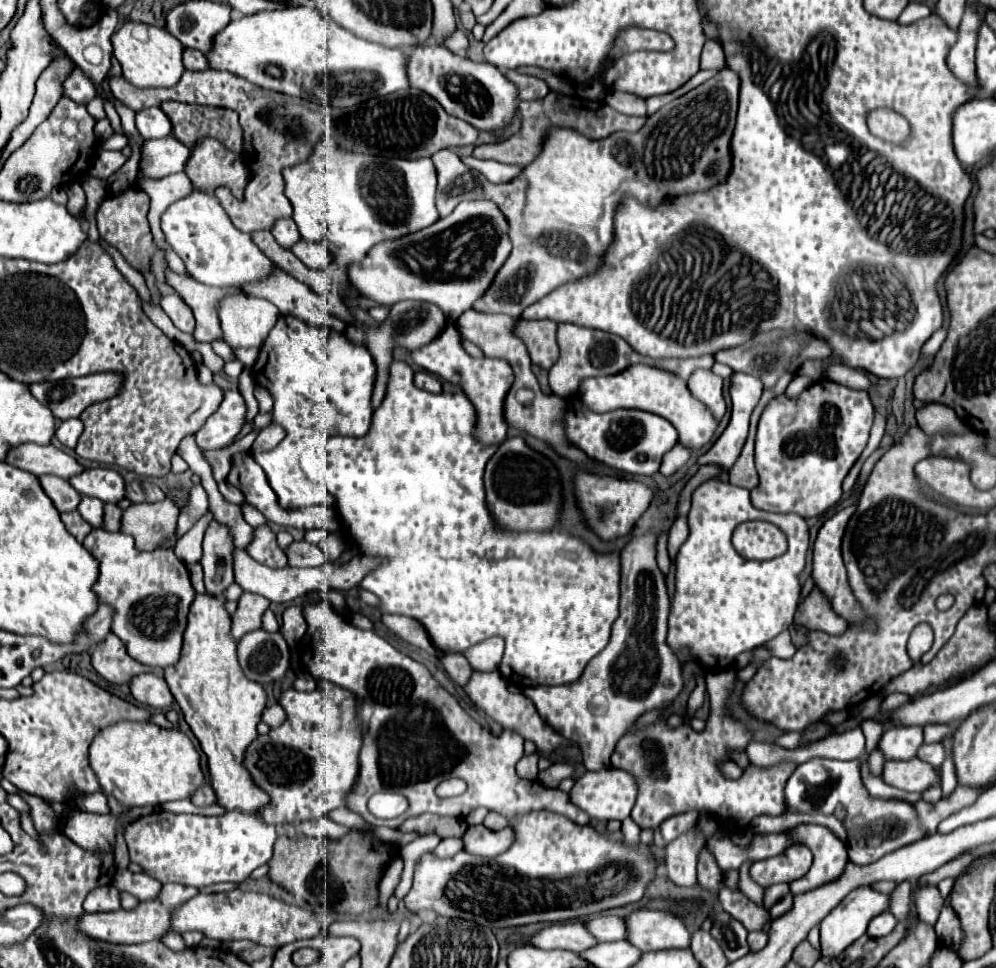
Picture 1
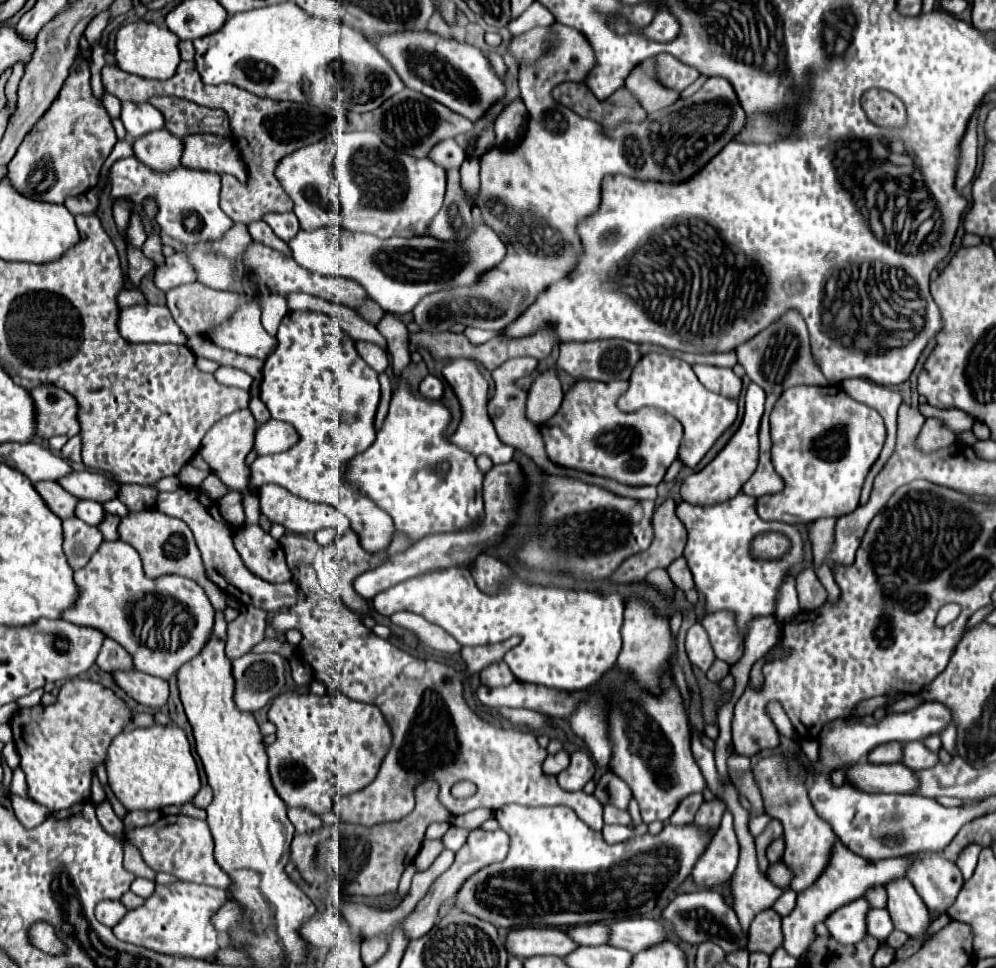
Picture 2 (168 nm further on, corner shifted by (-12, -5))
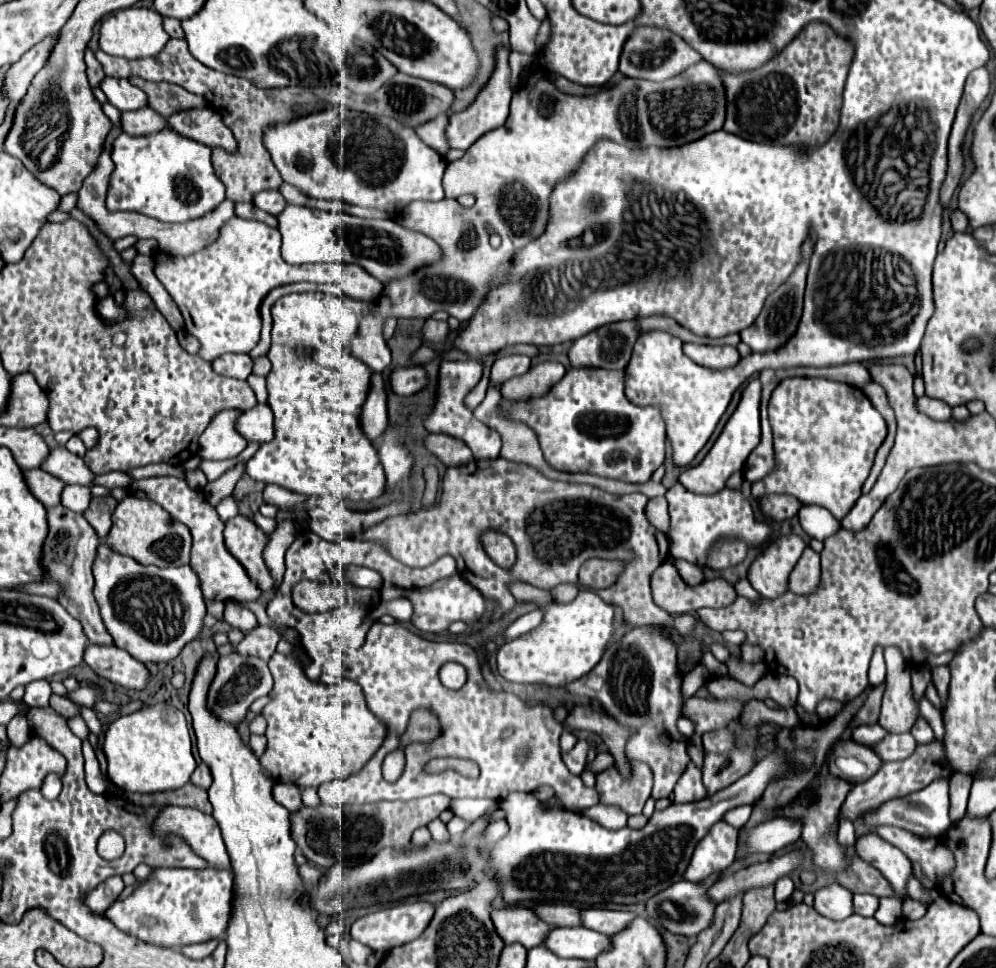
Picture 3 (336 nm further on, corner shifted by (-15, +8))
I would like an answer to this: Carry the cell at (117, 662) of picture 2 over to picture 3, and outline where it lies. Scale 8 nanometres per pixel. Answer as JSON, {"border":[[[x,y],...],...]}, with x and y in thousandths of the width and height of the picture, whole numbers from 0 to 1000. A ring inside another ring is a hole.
{"border":[[[56,522],[56,524],[48,526],[48,542],[50,542],[50,546],[48,546],[48,557],[44,561],[42,582],[48,590],[48,596],[54,598],[54,600],[60,600],[66,606],[64,615],[58,621],[68,629],[70,635],[74,635],[84,646],[84,652],[86,652],[90,664],[94,664],[94,666],[114,666],[112,656],[104,648],[104,642],[98,633],[96,619],[92,615],[92,606],[94,606],[92,580],[94,580],[96,567],[100,563],[100,557],[96,555],[96,549],[92,546],[92,542],[88,542],[84,532],[72,530],[70,526],[64,526],[62,522]]]}

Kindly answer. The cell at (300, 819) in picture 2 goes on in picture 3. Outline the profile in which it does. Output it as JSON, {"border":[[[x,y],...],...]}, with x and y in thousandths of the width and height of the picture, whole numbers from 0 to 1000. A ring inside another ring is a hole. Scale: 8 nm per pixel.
{"border":[[[277,809],[275,811],[275,825],[285,832],[289,838],[297,840],[299,836],[305,834],[303,823],[301,823],[301,813],[289,811],[289,809]]]}

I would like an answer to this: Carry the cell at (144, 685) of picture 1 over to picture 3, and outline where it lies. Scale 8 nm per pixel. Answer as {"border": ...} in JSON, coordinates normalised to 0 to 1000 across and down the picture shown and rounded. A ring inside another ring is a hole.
{"border":[[[88,666],[84,683],[104,701],[122,708],[127,712],[143,714],[151,706],[151,691],[137,683],[129,673],[112,666],[112,668],[100,668],[100,666]]]}

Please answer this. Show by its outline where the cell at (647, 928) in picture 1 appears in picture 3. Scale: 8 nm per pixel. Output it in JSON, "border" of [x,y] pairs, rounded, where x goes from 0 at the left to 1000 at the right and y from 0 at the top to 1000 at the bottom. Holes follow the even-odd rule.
{"border":[[[586,939],[584,941],[584,954],[590,960],[602,962],[612,968],[627,962],[627,958],[631,958],[637,949],[639,949],[639,943],[633,943],[633,941],[610,941],[610,939]]]}

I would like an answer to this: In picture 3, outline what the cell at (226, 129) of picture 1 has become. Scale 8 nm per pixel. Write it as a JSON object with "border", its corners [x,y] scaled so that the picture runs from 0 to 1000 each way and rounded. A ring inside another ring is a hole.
{"border":[[[133,80],[131,86],[141,90],[149,98],[151,111],[167,123],[179,115],[203,113],[209,108],[205,100],[193,98],[191,94],[187,94],[185,90],[179,90],[175,86],[153,86],[153,84],[145,84],[141,80]]]}

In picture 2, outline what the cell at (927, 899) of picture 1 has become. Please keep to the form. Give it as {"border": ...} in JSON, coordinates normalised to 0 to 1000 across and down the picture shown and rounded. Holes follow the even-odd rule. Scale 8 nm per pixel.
{"border":[[[921,880],[909,886],[915,888],[911,907],[917,911],[931,938],[949,942],[967,915],[965,899],[945,880]]]}

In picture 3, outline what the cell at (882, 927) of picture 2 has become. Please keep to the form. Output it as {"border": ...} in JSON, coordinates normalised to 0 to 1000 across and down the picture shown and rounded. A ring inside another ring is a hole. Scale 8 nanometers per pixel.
{"border":[[[857,925],[857,943],[865,947],[878,947],[884,937],[884,929],[880,925]]]}

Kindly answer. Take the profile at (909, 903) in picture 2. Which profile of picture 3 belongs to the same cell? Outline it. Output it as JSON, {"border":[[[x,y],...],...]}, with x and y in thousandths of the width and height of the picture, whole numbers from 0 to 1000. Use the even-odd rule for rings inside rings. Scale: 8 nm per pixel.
{"border":[[[871,861],[859,869],[859,879],[863,881],[863,887],[878,894],[892,908],[904,931],[912,929],[912,910],[918,906],[918,898],[904,877],[892,873],[880,861]]]}

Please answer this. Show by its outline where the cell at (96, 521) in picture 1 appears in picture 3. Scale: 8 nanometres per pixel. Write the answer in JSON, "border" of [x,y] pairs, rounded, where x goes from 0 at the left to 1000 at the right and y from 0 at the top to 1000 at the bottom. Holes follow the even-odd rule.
{"border":[[[66,501],[62,507],[62,522],[76,530],[84,530],[84,526],[88,526],[90,515],[90,503],[84,501]]]}

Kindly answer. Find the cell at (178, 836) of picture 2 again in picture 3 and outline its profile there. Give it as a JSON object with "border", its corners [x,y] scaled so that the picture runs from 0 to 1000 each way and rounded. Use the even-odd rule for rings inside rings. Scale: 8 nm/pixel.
{"border":[[[163,834],[157,842],[157,846],[153,848],[153,861],[157,863],[163,863],[163,865],[169,865],[169,863],[179,863],[183,865],[189,875],[199,883],[203,885],[211,896],[215,898],[231,898],[231,889],[229,889],[229,881],[225,877],[225,869],[223,869],[223,863],[221,863],[221,856],[217,852],[217,846],[213,842],[207,842],[199,836],[193,836],[193,834]]]}

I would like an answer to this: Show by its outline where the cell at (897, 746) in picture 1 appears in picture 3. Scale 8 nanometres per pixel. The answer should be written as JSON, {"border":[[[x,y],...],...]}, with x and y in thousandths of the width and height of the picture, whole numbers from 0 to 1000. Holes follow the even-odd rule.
{"border":[[[880,747],[880,749],[863,749],[861,753],[857,753],[855,763],[857,763],[859,768],[865,768],[865,770],[876,772],[876,770],[884,768],[890,759],[892,759],[892,755]]]}

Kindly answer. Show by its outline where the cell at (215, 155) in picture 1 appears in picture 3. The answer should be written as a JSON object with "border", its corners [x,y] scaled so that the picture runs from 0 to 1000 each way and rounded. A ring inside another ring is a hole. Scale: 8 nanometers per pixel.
{"border":[[[211,111],[175,117],[169,123],[169,127],[183,142],[189,142],[209,152],[223,152],[229,158],[237,158],[235,137],[225,129],[223,121]]]}

